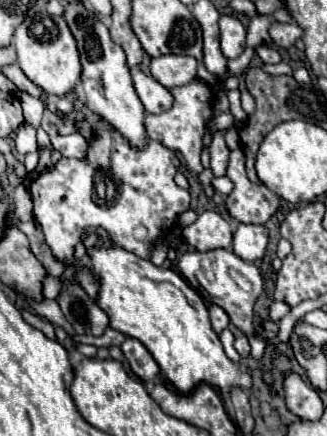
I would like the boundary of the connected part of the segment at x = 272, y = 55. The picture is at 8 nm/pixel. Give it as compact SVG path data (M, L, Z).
M260 45L260 47L256 49L256 55L258 55L264 63L280 63L278 51L276 51L274 47L270 47L270 45Z

